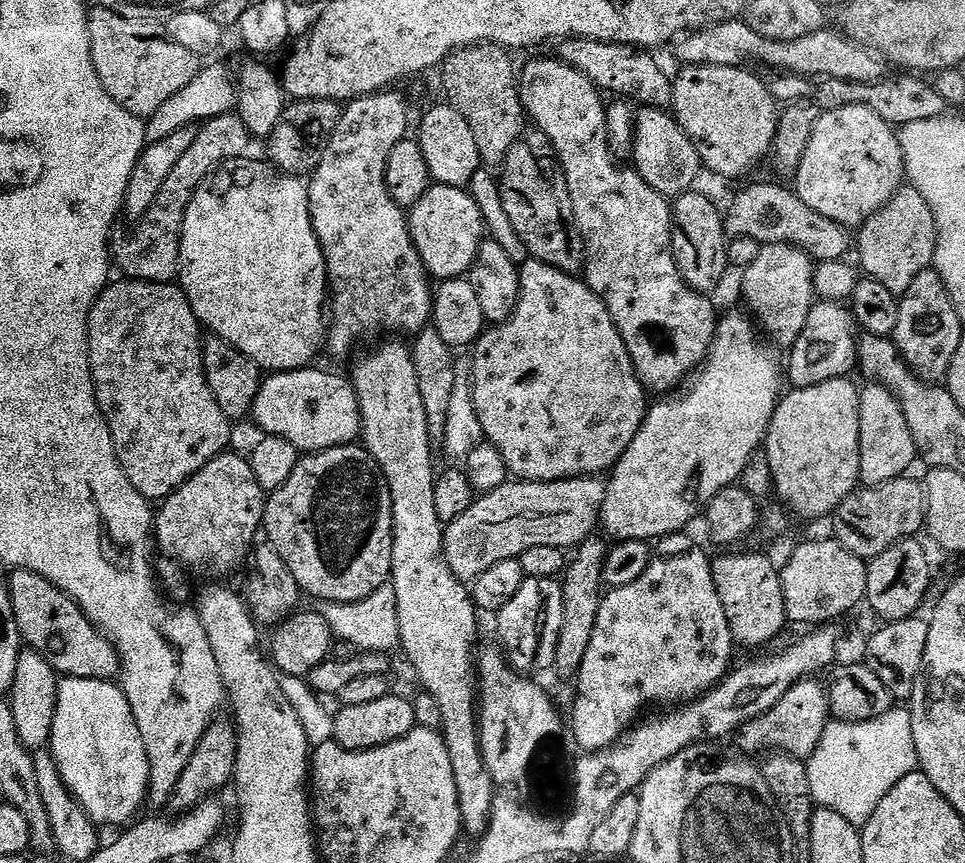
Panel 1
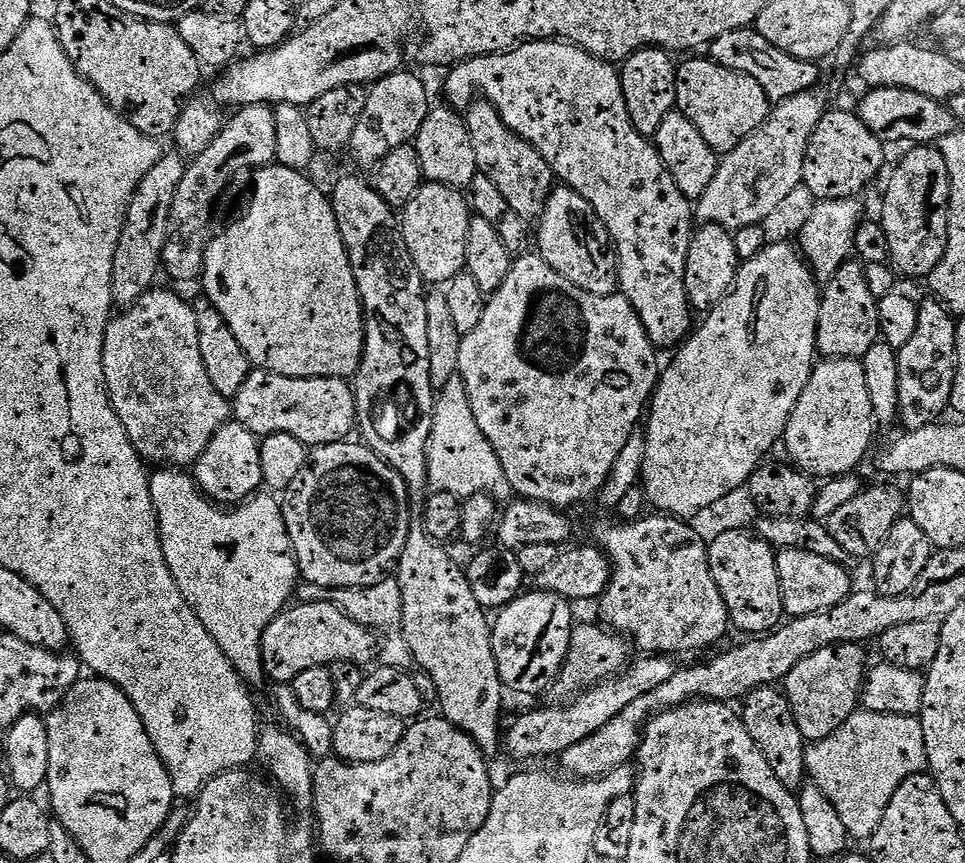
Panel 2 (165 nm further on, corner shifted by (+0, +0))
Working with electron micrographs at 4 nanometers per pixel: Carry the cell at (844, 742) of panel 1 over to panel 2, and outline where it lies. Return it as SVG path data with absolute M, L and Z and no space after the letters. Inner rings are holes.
M857 710L837 732L805 747L804 766L811 783L817 784L822 794L834 802L834 810L838 810L849 837L853 841L871 841L890 798L894 798L894 790L906 778L928 767L922 726L916 716Z

